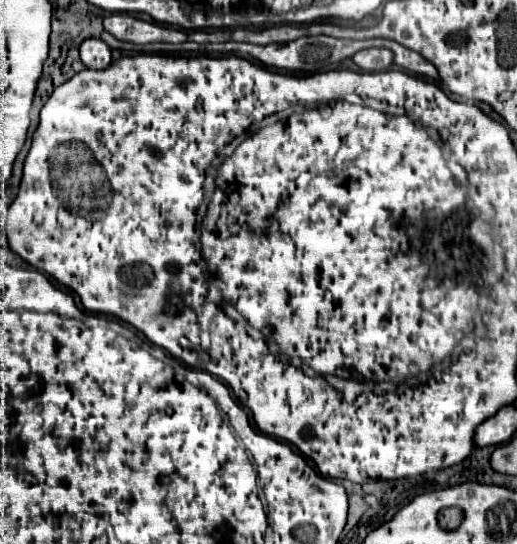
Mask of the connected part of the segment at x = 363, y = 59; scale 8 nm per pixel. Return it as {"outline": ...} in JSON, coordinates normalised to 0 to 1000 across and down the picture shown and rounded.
{"outline":[[[700,90],[681,101],[681,112],[704,131],[747,131],[758,123],[758,97],[750,90]]]}

